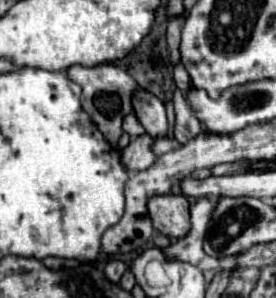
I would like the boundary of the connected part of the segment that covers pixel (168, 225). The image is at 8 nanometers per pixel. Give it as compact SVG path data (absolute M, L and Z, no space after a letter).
M158 195L148 199L154 229L166 237L184 237L190 231L190 203L184 195Z

